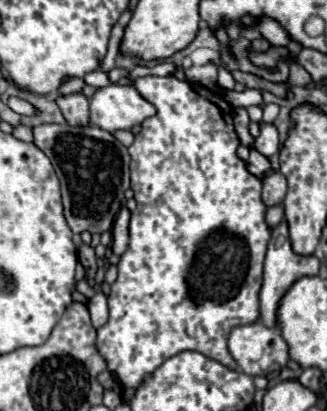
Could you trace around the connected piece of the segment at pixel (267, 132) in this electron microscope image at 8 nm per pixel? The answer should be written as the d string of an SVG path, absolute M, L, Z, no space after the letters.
M260 123L260 135L254 139L254 147L258 149L258 153L262 153L266 157L278 153L280 141L278 141L276 127L274 125L262 125Z

